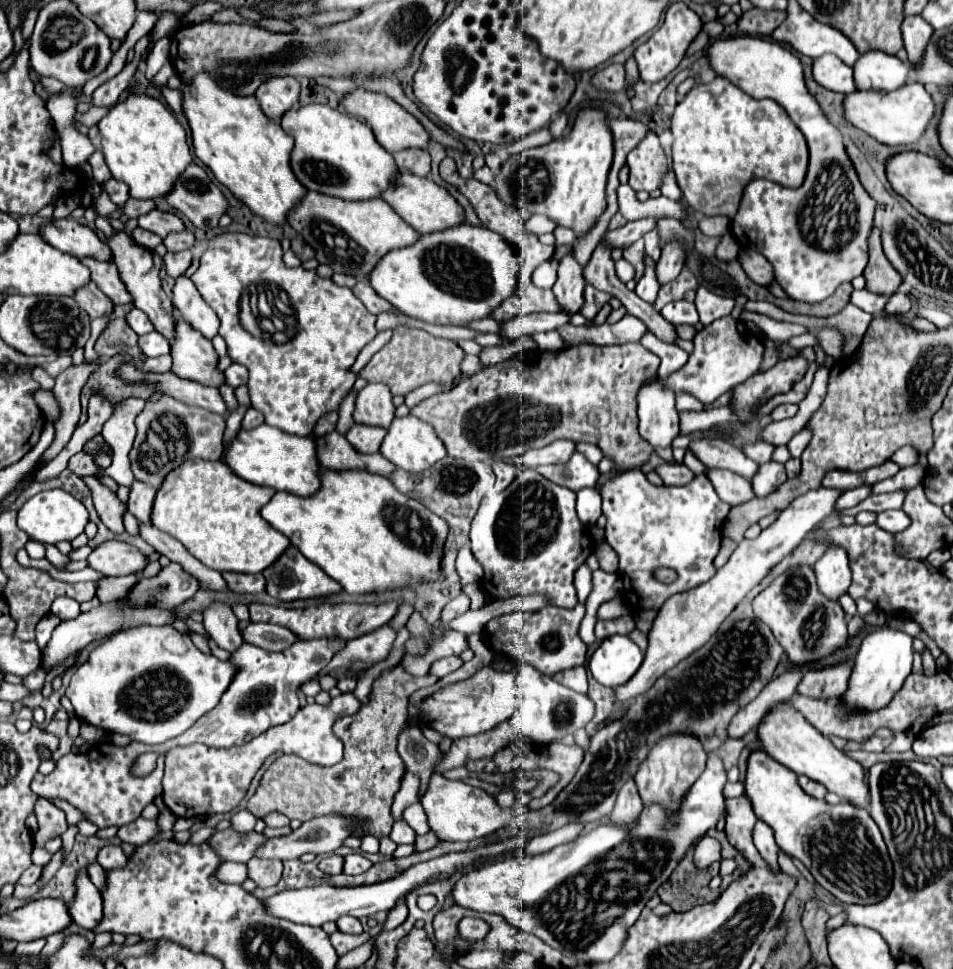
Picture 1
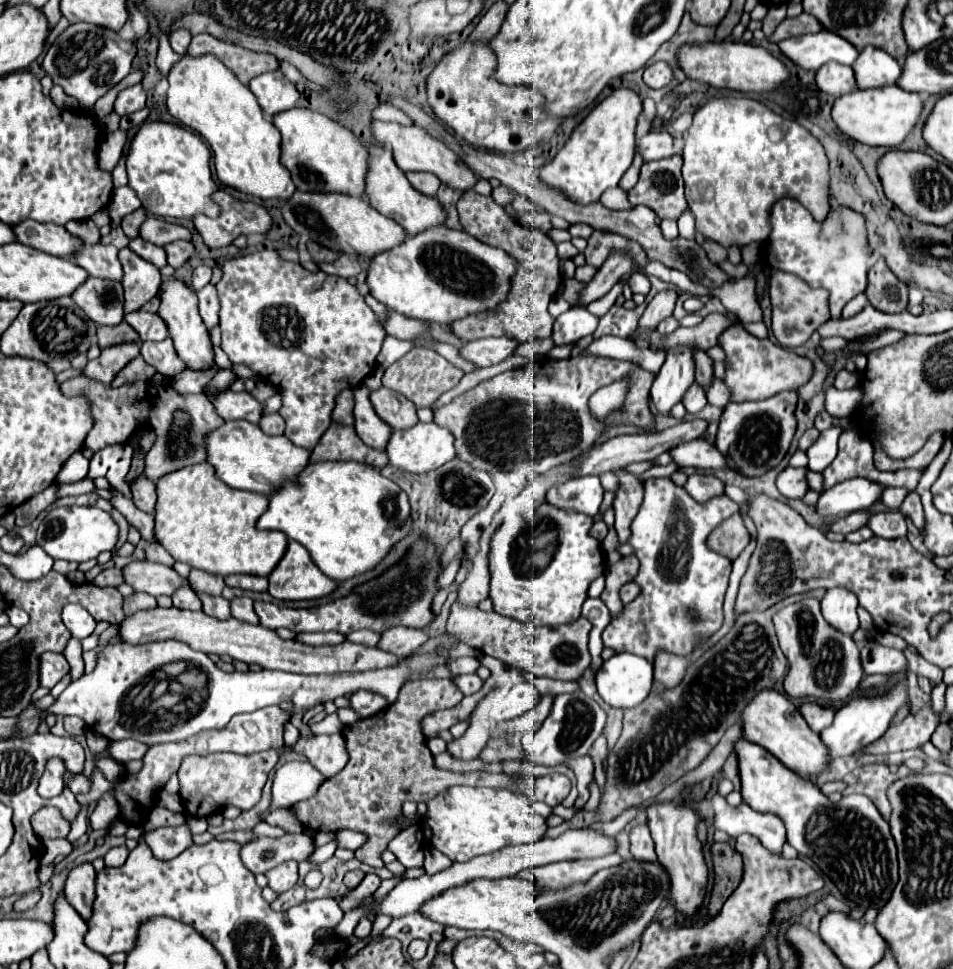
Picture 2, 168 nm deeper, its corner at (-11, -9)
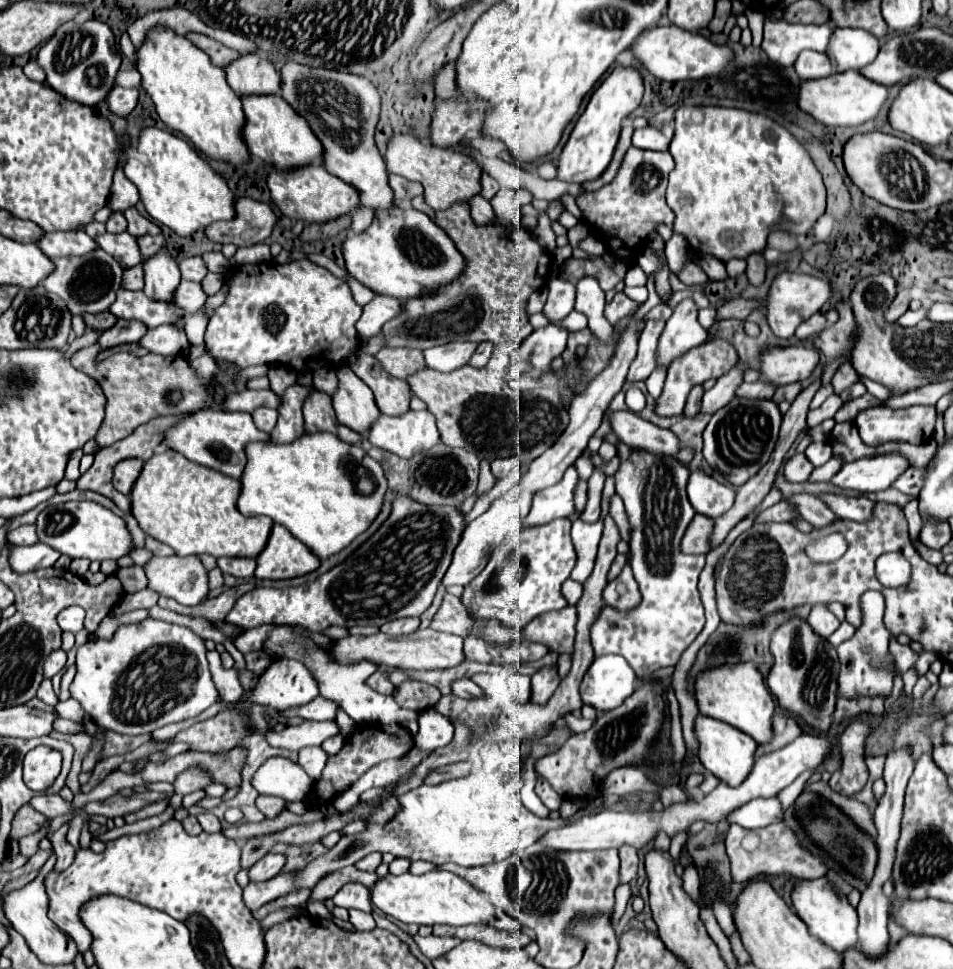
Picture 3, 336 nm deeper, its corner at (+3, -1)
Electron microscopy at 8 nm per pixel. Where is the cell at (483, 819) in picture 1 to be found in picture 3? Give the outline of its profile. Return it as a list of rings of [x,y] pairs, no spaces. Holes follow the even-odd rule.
[[[504,742],[504,744],[488,744],[484,746],[482,754],[494,754],[492,758],[484,760],[482,770],[466,776],[466,778],[458,778],[458,780],[450,780],[450,782],[442,782],[438,786],[428,786],[422,784],[402,796],[398,796],[398,812],[394,814],[394,818],[390,818],[388,822],[368,822],[366,828],[358,834],[348,834],[342,836],[340,842],[332,848],[328,848],[324,854],[312,858],[308,862],[308,866],[304,870],[294,870],[294,872],[280,872],[270,880],[264,882],[250,882],[248,886],[242,888],[242,900],[244,906],[250,912],[256,912],[260,906],[280,898],[280,896],[288,896],[290,892],[296,890],[312,890],[324,876],[344,868],[344,866],[352,866],[358,860],[362,860],[364,856],[368,856],[370,852],[390,852],[396,858],[408,858],[410,862],[416,860],[424,860],[424,862],[432,862],[432,864],[458,864],[458,866],[484,866],[490,862],[500,862],[504,858],[508,858],[510,854],[514,854],[516,850],[524,850],[528,846],[532,846],[538,838],[542,838],[548,830],[563,828],[571,823],[569,819],[561,817],[551,820],[542,820],[538,816],[534,816],[530,810],[524,808],[524,804],[520,802],[520,786],[522,786],[522,778],[520,778],[520,758],[522,758],[522,744],[520,742]]]

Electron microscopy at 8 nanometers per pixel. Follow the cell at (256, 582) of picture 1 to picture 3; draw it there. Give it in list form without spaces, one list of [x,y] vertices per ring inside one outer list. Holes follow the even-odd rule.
[[[218,558],[218,568],[224,574],[232,574],[236,578],[252,578],[256,570],[254,558]]]

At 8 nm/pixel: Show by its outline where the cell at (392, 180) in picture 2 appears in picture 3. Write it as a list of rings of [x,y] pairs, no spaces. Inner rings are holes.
[[[286,62],[280,70],[280,78],[280,96],[308,120],[308,126],[322,142],[324,168],[346,184],[358,188],[362,206],[372,210],[394,206],[394,192],[388,186],[386,164],[374,142],[374,130],[380,114],[380,94],[376,86],[362,76],[310,68],[296,62]]]

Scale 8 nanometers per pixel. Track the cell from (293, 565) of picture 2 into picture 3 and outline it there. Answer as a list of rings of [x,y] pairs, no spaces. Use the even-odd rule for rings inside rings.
[[[274,524],[266,548],[256,558],[256,578],[286,580],[308,574],[318,568],[320,560],[310,548],[294,538],[282,524]]]

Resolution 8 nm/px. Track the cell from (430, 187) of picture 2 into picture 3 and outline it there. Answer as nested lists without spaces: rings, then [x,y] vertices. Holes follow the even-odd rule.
[[[390,174],[390,188],[394,192],[394,204],[398,206],[408,204],[414,196],[422,194],[422,186],[418,186],[418,182],[410,182],[396,174]]]

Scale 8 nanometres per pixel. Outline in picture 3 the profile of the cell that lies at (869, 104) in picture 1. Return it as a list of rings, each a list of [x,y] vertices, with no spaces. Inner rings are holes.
[[[846,70],[818,80],[802,80],[798,92],[798,108],[826,126],[858,126],[874,120],[888,96],[886,86],[864,78],[856,70]]]

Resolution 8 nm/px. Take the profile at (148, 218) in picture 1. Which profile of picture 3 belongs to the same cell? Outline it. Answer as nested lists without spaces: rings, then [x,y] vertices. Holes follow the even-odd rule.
[[[128,208],[124,210],[124,218],[128,220],[128,232],[132,236],[144,236],[144,234],[160,234],[160,228],[150,222],[148,218],[144,218],[136,208]]]

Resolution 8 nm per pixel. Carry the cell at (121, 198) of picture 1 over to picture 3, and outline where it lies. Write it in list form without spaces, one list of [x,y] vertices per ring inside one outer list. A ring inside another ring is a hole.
[[[118,168],[114,174],[114,184],[112,184],[112,194],[110,194],[110,202],[108,208],[112,208],[114,212],[124,212],[130,206],[136,206],[136,202],[140,200],[138,188],[126,178],[124,170]]]

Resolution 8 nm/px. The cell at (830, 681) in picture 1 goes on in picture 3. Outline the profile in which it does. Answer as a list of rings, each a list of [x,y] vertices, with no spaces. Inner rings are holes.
[[[776,708],[774,720],[772,720],[772,740],[758,744],[754,758],[760,758],[764,754],[770,754],[774,750],[780,750],[782,746],[786,746],[788,742],[792,742],[794,738],[798,738],[802,734],[796,718],[792,714],[786,714],[784,710]]]

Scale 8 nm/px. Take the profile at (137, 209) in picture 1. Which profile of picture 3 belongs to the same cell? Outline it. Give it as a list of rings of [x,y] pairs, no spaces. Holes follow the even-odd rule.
[[[114,212],[106,222],[108,232],[124,232],[126,230],[126,218],[120,212]]]

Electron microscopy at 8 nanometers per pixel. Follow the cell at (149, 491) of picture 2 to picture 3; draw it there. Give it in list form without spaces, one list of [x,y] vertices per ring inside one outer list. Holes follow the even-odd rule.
[[[126,458],[122,462],[118,462],[114,466],[114,476],[112,476],[112,484],[114,488],[118,488],[122,494],[130,494],[132,486],[138,478],[138,474],[142,472],[142,460],[140,458]]]

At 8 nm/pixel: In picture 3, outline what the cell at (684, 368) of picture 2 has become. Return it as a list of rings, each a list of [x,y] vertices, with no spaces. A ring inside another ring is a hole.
[[[684,298],[676,308],[658,344],[658,366],[670,366],[670,362],[694,346],[706,340],[708,332],[698,322],[698,306],[692,298]]]

